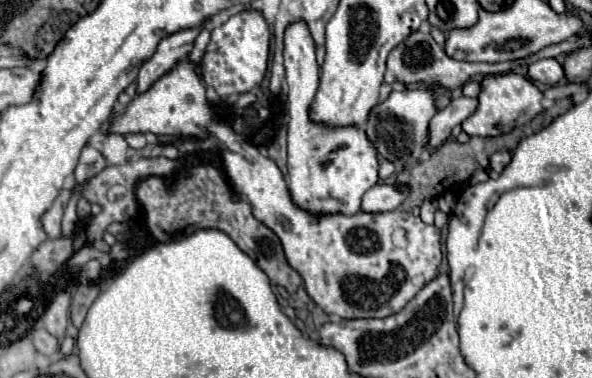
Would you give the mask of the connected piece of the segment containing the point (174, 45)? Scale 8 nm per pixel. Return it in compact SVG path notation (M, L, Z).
M203 26L181 30L159 42L157 52L141 64L141 70L137 76L137 94L143 94L155 80L159 80L165 72L169 72L179 60L185 60L189 56L193 40L197 38L201 28Z

